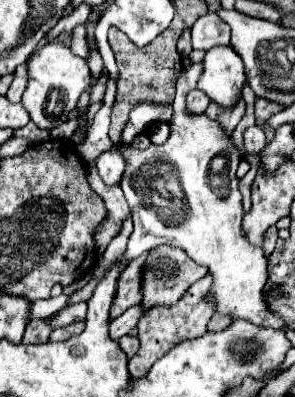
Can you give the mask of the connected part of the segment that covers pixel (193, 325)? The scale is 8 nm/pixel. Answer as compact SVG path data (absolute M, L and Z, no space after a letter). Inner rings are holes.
M211 276L201 278L199 282L195 282L185 296L167 308L151 308L137 324L139 328L139 340L141 340L141 348L139 352L129 360L129 374L133 378L141 378L149 372L149 368L161 358L165 356L165 352L169 352L169 348L173 348L175 344L181 344L185 340L193 340L199 338L207 332L207 322L213 316L213 306L209 302L205 302L205 296L211 288Z

